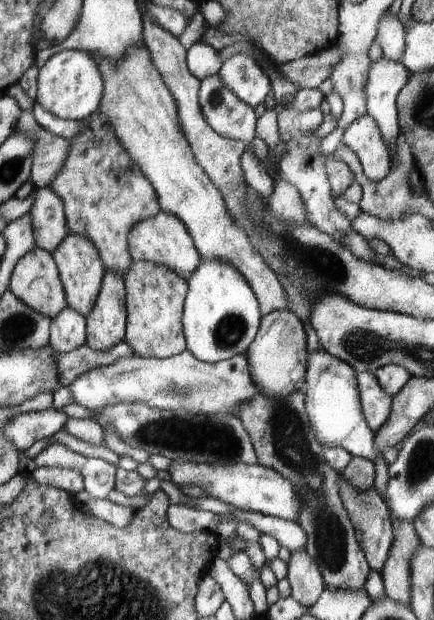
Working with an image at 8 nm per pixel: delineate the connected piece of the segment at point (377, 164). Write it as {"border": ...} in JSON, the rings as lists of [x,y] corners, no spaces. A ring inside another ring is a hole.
{"border":[[[361,116],[349,124],[342,135],[342,142],[357,155],[368,180],[377,183],[389,175],[392,160],[371,116]]]}

